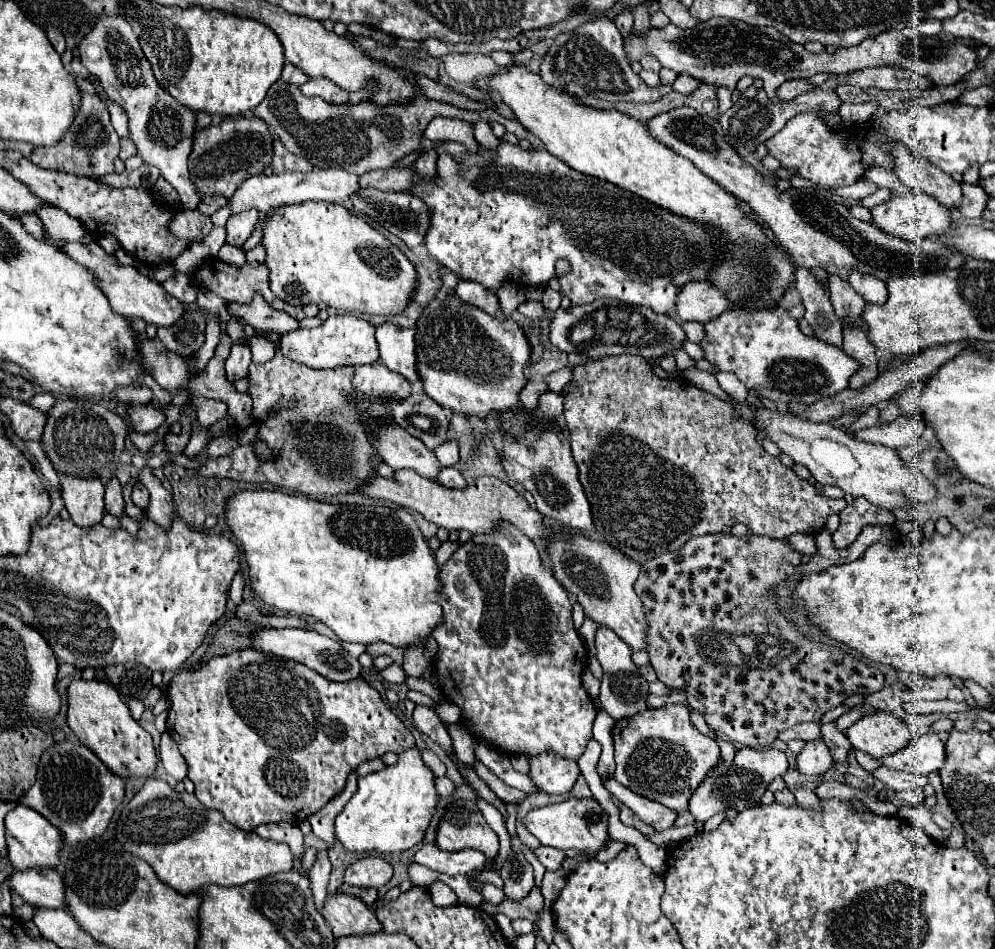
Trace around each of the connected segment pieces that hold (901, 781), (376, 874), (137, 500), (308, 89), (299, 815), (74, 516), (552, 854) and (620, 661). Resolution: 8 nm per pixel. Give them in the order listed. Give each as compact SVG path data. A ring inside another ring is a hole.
M886 766L876 768L872 776L890 790L914 790L914 788L922 788L928 782L924 774L906 774L900 770L886 768Z
M368 856L346 868L344 882L350 886L362 886L362 888L382 888L392 880L392 866L378 858Z
M136 484L134 486L134 490L132 490L132 502L140 510L146 510L146 506L148 506L148 490L144 488L144 484Z
M310 78L306 84L300 86L302 94L304 96L320 96L324 98L326 102L332 102L332 104L344 104L344 102L350 102L350 94L344 90L344 88L338 88L332 80L328 78Z
M238 650L238 652L226 654L226 656L214 656L208 662L200 664L200 668L182 668L178 674L174 674L164 696L170 702L166 728L172 734L172 738L176 740L178 750L188 764L188 778L196 786L196 798L204 804L204 808L222 812L230 824L234 824L236 828L240 828L244 832L252 832L256 826L270 824L270 822L298 824L298 822L306 820L310 814L318 812L330 798L334 798L344 788L346 776L352 770L356 770L356 766L360 762L380 758L386 752L400 754L400 752L408 750L410 746L414 746L412 732L392 714L392 710L384 704L380 692L376 688L372 688L362 676L354 678L352 682L332 682L332 680L326 680L324 676L320 676L318 672L306 668L304 664L268 656L268 654L254 652L254 650Z
M60 476L62 498L70 512L70 520L80 528L94 528L104 516L104 486L100 480L80 480Z
M540 846L538 850L534 850L534 854L544 864L546 870L560 870L562 868L562 862L566 860L566 854L564 852L560 852L556 848L546 848L546 846Z
M604 626L598 628L598 632L596 632L596 658L604 670L600 696L598 696L598 708L608 712L614 720L630 718L642 710L648 710L648 702L646 702L646 698L650 694L648 682L640 674L638 666L630 660L630 654L632 654L632 650L628 648L628 644L624 640L620 640L620 636L616 636L610 628L604 628Z

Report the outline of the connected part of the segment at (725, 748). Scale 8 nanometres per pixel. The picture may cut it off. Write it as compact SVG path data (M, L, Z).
M716 738L716 744L718 744L718 748L720 748L720 758L722 760L732 760L734 758L734 754L736 754L736 748L734 748L734 744L732 742L728 742L728 740L722 740L722 738Z

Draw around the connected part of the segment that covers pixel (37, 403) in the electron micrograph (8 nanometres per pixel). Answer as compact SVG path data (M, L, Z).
M42 392L42 394L36 394L28 404L30 404L32 408L36 408L36 410L48 412L48 410L52 408L52 404L54 404L54 396L48 394L48 392Z

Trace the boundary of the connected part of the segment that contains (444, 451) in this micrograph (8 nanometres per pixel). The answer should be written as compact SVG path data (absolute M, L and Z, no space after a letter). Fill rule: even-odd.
M450 440L450 442L446 442L446 444L440 444L440 446L434 450L434 454L436 454L436 458L438 458L438 462L440 462L442 466L454 466L454 464L460 462L456 440Z

